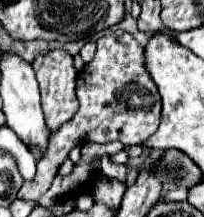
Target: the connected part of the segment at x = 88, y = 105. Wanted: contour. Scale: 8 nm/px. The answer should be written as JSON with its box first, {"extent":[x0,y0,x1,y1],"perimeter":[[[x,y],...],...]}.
{"extent":[19,31,161,201],"perimeter":[[[113,31],[97,41],[97,53],[93,61],[87,63],[77,75],[77,97],[81,107],[69,123],[63,123],[51,135],[49,153],[37,163],[33,181],[27,181],[21,187],[19,199],[37,201],[51,187],[57,167],[67,159],[69,151],[81,143],[109,143],[119,139],[123,145],[137,145],[157,131],[161,97],[155,81],[149,79],[143,53],[145,49],[137,43],[137,39],[125,31]]]}

